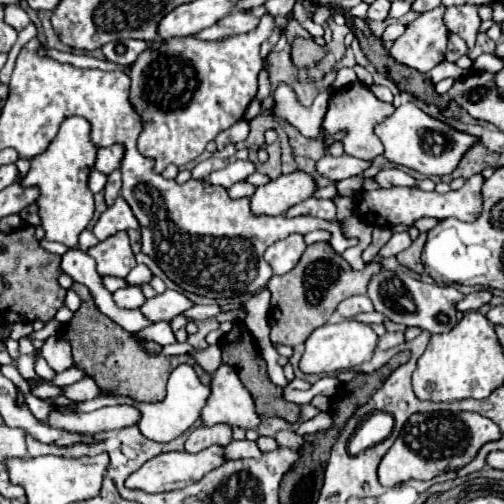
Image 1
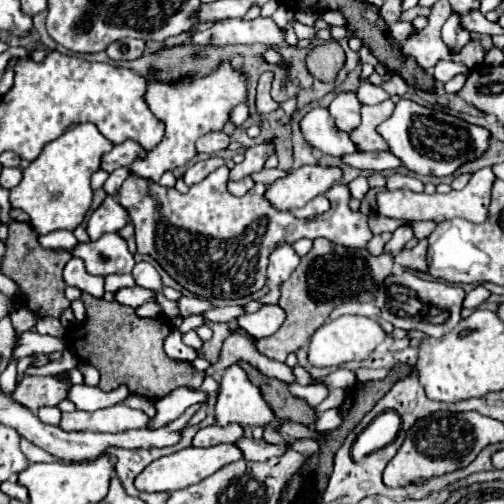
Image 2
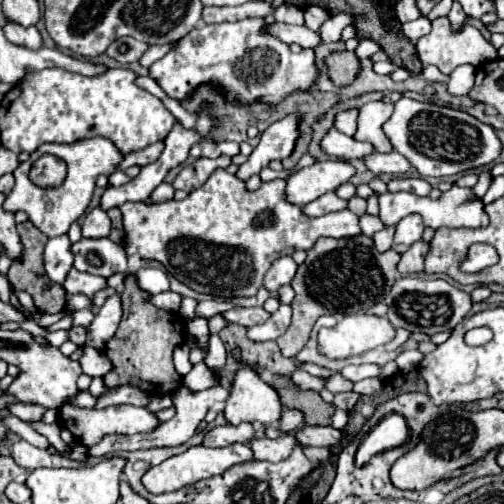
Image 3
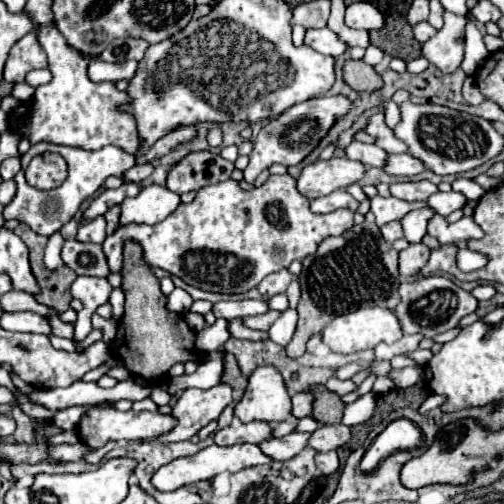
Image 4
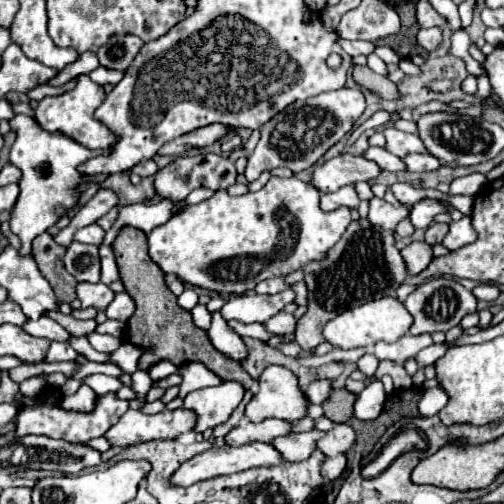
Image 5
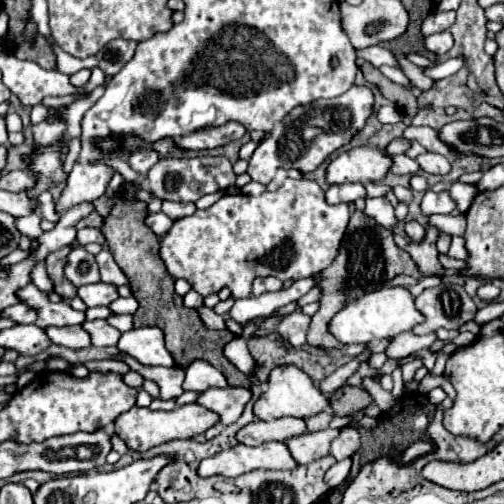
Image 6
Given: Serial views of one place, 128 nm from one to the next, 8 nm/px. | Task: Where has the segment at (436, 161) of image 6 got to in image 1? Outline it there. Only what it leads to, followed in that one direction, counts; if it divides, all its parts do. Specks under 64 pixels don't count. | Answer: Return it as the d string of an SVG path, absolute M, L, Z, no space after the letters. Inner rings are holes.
M326 154L324 158L320 158L316 162L316 170L324 176L328 176L330 180L338 182L338 180L344 180L344 178L350 178L350 176L358 176L362 174L366 168L370 168L370 160L356 160L354 156L348 156L348 154L342 154L342 156L330 156Z

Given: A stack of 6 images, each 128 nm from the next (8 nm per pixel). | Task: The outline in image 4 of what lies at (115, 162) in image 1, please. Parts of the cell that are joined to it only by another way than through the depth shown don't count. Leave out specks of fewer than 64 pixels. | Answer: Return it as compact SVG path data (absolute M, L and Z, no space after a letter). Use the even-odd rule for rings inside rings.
M180 126L178 130L174 130L174 132L166 134L164 138L160 138L160 140L150 148L148 154L138 156L136 162L138 162L138 164L144 164L144 162L152 162L152 160L156 160L156 158L162 158L164 154L176 150L178 146L182 146L182 144L186 144L186 142L192 142L194 138L196 138L196 128L192 128L192 126Z

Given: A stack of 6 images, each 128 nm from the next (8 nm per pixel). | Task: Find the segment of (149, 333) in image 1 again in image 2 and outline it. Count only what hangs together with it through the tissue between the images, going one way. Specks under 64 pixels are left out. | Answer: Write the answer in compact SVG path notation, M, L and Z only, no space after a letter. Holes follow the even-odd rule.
M174 328L170 332L170 336L164 340L164 350L166 354L172 358L172 360L184 360L188 364L192 364L196 358L198 358L198 352L190 346L186 346L180 338L180 332Z

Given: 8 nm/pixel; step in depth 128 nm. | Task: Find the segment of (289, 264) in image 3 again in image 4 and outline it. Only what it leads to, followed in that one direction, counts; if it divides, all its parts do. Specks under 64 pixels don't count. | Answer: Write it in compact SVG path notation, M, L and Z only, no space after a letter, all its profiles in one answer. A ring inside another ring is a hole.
M280 270L280 272L274 272L274 274L268 274L260 284L258 284L258 290L264 298L272 298L276 294L282 294L286 292L288 284L292 282L294 278L288 274L288 270Z

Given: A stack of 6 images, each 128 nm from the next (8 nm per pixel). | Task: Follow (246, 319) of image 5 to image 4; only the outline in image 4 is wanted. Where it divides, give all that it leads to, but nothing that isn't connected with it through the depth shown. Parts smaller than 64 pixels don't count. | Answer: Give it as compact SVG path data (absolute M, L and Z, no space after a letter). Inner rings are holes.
M240 300L240 301L220 301L214 304L212 312L216 318L226 318L226 320L242 320L244 316L258 316L268 312L268 300Z

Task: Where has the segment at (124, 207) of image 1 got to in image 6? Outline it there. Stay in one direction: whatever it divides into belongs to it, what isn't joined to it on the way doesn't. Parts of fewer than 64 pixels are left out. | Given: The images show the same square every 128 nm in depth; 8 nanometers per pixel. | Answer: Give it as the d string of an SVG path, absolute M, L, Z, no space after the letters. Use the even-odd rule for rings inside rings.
M82 228L82 230L78 230L76 238L78 238L80 244L88 244L88 242L106 244L106 240L104 240L104 236L102 236L102 232L98 228Z

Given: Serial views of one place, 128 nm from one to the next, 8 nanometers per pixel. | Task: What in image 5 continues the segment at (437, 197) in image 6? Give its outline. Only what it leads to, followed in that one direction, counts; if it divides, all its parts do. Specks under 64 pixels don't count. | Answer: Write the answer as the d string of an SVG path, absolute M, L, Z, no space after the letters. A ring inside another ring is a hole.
M424 198L418 204L412 206L410 212L410 220L414 224L414 228L428 228L434 220L436 214L440 212L448 212L448 206L442 204L442 200L432 200L432 198Z

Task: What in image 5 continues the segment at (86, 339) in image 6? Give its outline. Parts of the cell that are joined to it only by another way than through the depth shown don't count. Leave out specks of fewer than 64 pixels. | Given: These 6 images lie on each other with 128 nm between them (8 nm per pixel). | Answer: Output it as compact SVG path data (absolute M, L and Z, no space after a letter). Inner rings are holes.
M42 316L40 320L28 320L22 326L30 336L38 336L38 338L48 338L48 340L56 340L56 342L70 342L70 332L66 328L62 328L58 322L54 322L48 316Z

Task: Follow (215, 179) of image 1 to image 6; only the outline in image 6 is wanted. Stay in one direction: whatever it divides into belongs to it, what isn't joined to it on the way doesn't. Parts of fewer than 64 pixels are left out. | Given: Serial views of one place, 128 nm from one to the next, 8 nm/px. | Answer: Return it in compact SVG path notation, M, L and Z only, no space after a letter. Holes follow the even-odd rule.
M352 86L344 94L328 100L316 100L306 108L294 108L282 122L274 126L270 136L254 150L248 174L254 182L270 184L278 168L296 168L300 172L316 170L334 150L348 144L372 116L374 94L368 86Z

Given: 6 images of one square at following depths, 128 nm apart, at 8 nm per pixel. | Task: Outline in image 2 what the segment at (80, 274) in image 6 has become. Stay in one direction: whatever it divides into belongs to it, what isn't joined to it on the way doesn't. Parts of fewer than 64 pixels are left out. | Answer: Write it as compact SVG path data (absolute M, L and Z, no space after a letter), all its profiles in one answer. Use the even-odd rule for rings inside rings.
M104 234L96 242L78 244L72 256L82 258L88 272L98 276L131 273L135 266L133 254L118 234Z

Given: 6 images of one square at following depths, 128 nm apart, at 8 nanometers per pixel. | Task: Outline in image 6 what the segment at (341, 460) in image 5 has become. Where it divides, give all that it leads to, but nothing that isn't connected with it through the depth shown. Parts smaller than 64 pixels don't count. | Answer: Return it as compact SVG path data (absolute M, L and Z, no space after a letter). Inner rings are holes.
M342 460L342 462L336 462L328 472L326 472L326 484L330 488L338 488L348 476L350 476L350 468L352 468L352 460Z

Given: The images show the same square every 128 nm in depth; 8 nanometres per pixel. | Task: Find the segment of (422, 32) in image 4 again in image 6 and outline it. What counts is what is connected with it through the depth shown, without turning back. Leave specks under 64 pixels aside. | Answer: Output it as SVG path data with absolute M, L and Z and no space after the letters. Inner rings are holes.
M440 32L440 34L426 36L426 38L424 38L424 44L426 44L426 48L428 48L430 52L442 56L442 54L446 54L446 52L452 48L454 38L452 38L450 32Z

